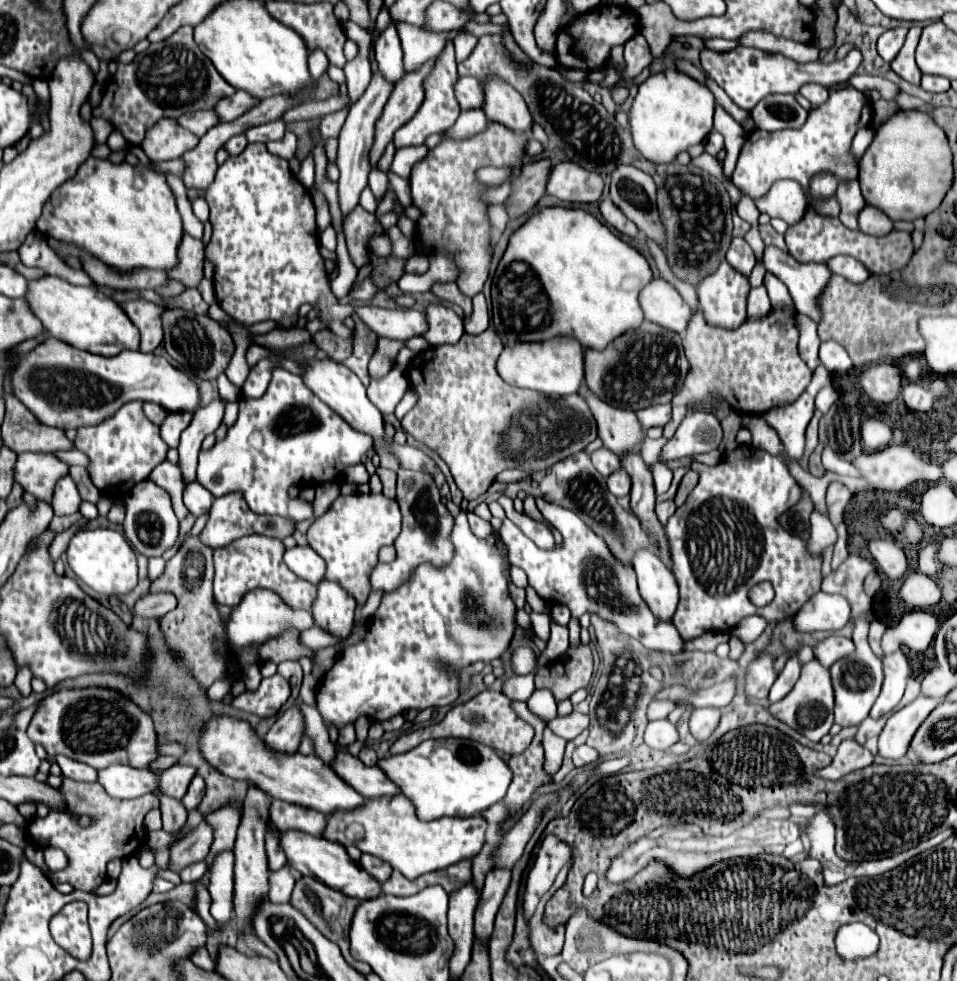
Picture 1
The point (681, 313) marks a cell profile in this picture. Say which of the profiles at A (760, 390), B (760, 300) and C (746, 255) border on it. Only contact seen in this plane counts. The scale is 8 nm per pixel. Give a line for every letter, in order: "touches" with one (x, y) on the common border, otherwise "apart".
A: touches (687, 324)
B: apart
C: apart

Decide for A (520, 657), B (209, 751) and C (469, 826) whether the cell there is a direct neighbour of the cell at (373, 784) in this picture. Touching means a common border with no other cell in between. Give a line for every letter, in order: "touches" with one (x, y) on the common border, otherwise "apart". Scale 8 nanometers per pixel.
A: apart
B: touches (348, 783)
C: touches (383, 795)

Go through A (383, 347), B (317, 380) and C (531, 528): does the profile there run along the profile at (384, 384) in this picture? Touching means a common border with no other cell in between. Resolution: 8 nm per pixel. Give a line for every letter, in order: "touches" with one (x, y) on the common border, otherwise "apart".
A: touches (383, 375)
B: touches (374, 403)
C: apart

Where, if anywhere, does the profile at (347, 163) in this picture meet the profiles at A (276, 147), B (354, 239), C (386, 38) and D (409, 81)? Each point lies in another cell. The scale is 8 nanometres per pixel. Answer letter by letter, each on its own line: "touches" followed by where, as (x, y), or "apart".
A: apart
B: touches (351, 210)
C: touches (385, 77)
D: touches (375, 124)

